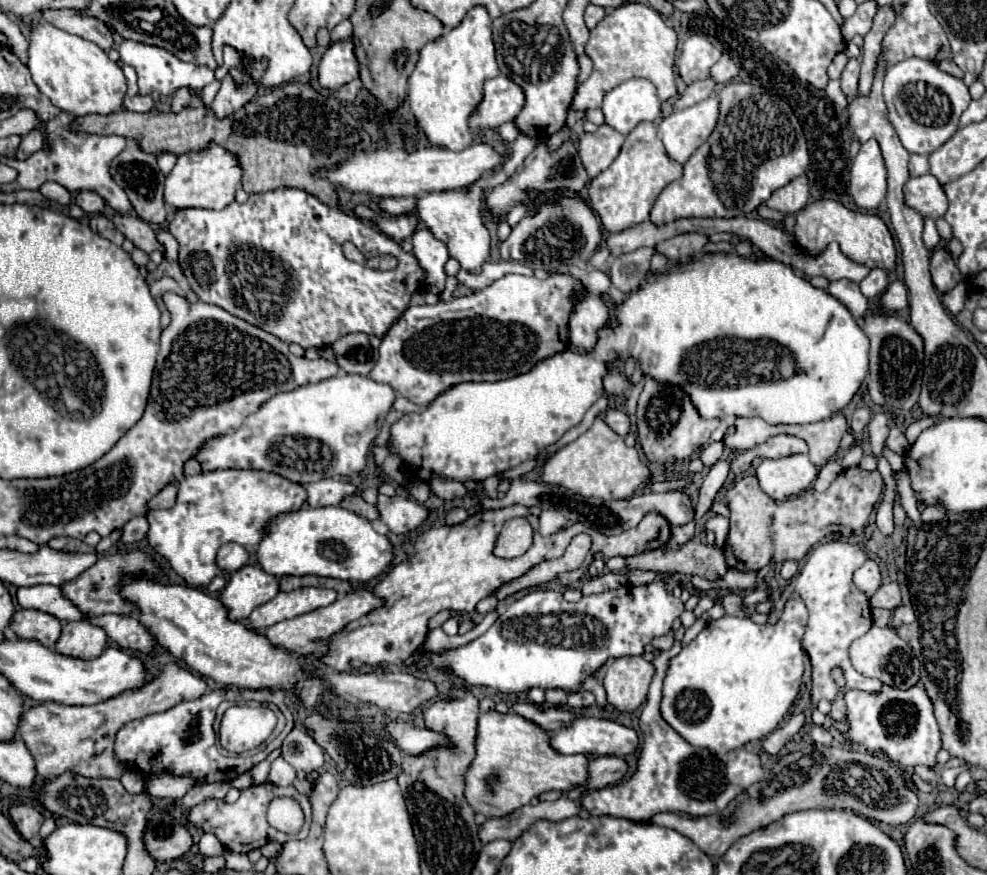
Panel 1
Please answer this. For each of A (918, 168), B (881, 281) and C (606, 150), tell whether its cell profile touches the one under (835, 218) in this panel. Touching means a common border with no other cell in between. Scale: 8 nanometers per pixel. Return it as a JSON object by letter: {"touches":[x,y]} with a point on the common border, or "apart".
{"A":"apart","B":{"touches":[882,269]},"C":"apart"}

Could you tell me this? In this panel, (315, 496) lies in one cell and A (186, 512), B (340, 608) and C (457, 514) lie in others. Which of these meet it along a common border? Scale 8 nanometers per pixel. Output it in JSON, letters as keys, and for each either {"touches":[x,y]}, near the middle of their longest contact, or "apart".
{"A":{"touches":[305,492]},"B":"apart","C":"apart"}

